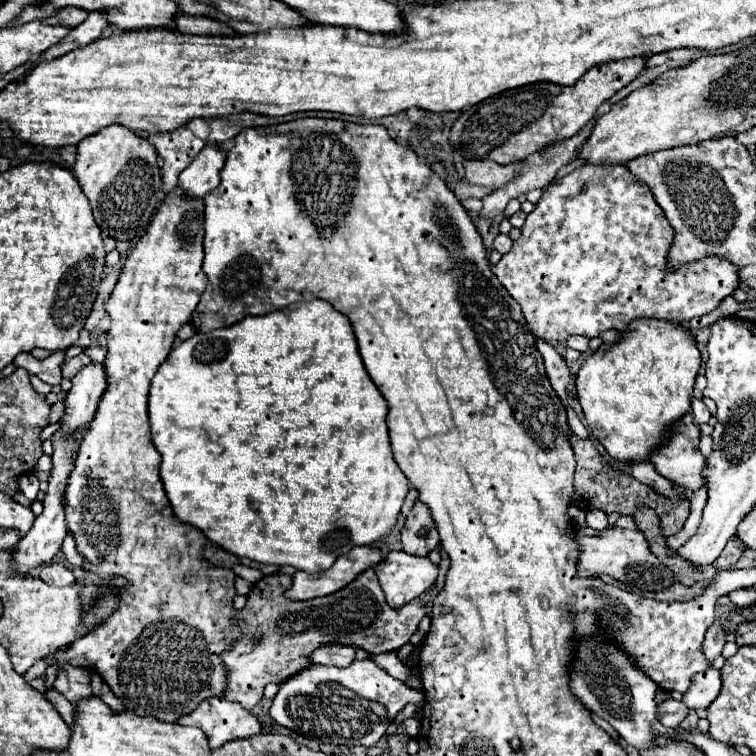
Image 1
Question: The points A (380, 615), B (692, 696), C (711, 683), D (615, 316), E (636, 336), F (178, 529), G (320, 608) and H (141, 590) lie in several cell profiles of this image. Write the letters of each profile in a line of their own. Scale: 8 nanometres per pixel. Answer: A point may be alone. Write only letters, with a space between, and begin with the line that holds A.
A G
B C
D
E
F H

